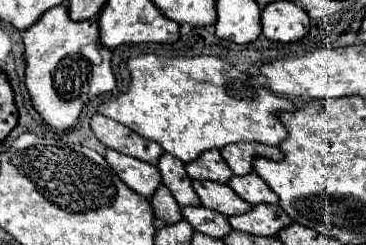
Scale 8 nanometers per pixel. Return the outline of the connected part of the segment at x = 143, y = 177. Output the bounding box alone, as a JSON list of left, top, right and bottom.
[104,148,162,198]

